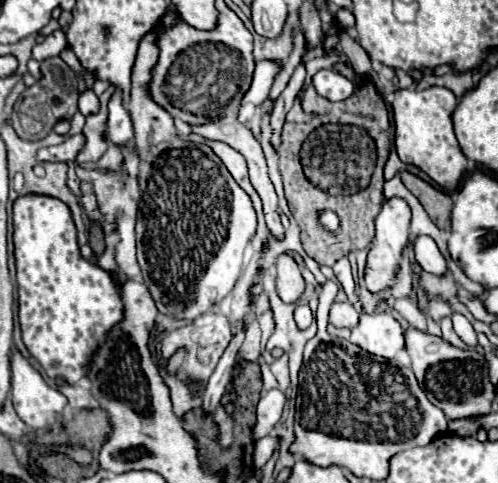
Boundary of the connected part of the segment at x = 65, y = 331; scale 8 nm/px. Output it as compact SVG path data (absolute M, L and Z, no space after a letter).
M49 196L19 198L13 206L13 244L23 342L29 354L43 366L49 378L63 378L67 384L77 384L83 376L89 374L89 364L93 364L93 356L101 340L105 340L105 336L109 336L109 332L125 318L121 284L113 278L111 272L81 256L71 210L61 200Z

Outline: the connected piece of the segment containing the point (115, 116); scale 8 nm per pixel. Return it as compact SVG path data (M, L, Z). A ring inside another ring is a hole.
M115 90L109 100L109 118L107 118L107 140L113 144L127 144L133 138L133 122L123 106L121 90Z

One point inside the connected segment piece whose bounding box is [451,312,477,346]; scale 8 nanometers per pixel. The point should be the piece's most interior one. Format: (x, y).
(462, 326)

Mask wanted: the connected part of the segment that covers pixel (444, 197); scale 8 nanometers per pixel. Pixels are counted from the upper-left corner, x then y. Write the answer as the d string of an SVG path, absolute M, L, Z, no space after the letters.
M401 172L399 174L403 184L417 196L417 200L421 202L421 206L427 210L427 214L431 216L431 220L441 228L441 230L451 230L451 212L453 212L453 198L443 192L433 188L431 184L427 184L425 180L421 180L419 176L411 174L411 172Z

